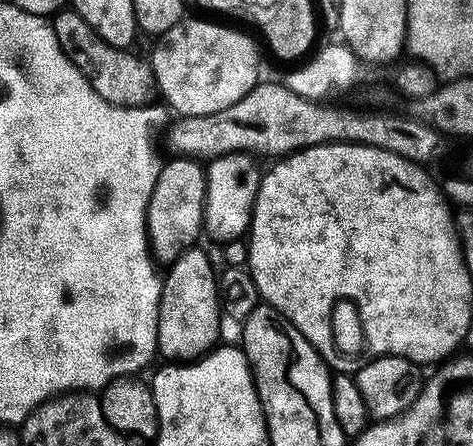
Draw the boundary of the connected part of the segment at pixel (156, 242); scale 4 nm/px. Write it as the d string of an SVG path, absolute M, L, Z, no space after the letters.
M179 155L161 165L156 186L150 192L144 230L150 235L150 249L160 262L173 262L199 243L206 223L206 169L197 159Z

